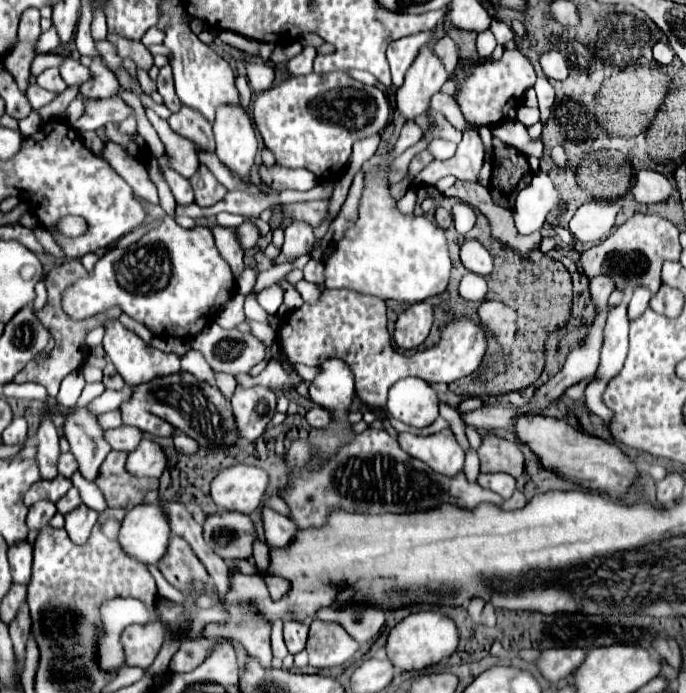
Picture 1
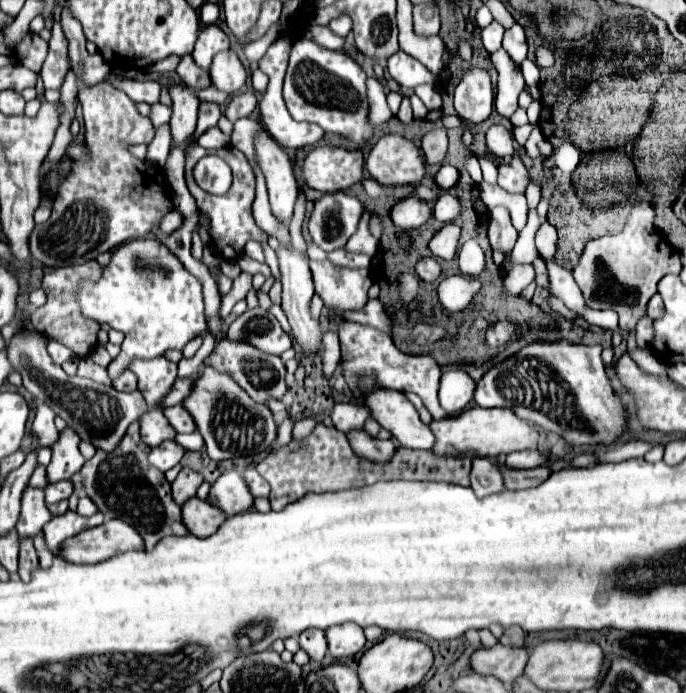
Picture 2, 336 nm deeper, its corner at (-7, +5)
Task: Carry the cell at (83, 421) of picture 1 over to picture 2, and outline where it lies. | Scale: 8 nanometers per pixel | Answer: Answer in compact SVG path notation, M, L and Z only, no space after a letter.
M21 328L7 344L7 356L11 368L17 370L23 378L23 386L33 394L37 402L45 402L53 408L57 416L61 416L67 426L71 426L81 440L89 440L95 448L111 452L119 440L123 438L127 426L139 420L145 414L147 404L139 390L133 392L117 392L111 386L97 384L87 378L67 376L61 366L57 366L47 352L47 338L41 332L33 332L29 328Z

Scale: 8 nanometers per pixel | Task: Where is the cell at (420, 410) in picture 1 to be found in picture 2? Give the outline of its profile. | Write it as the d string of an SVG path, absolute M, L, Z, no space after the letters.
M453 368L443 372L439 402L449 414L459 414L471 402L473 392L475 392L475 380L465 370Z

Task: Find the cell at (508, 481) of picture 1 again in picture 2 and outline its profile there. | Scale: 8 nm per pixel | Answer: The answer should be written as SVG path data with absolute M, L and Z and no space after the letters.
M475 458L471 468L471 488L477 498L505 490L503 476L491 458Z

